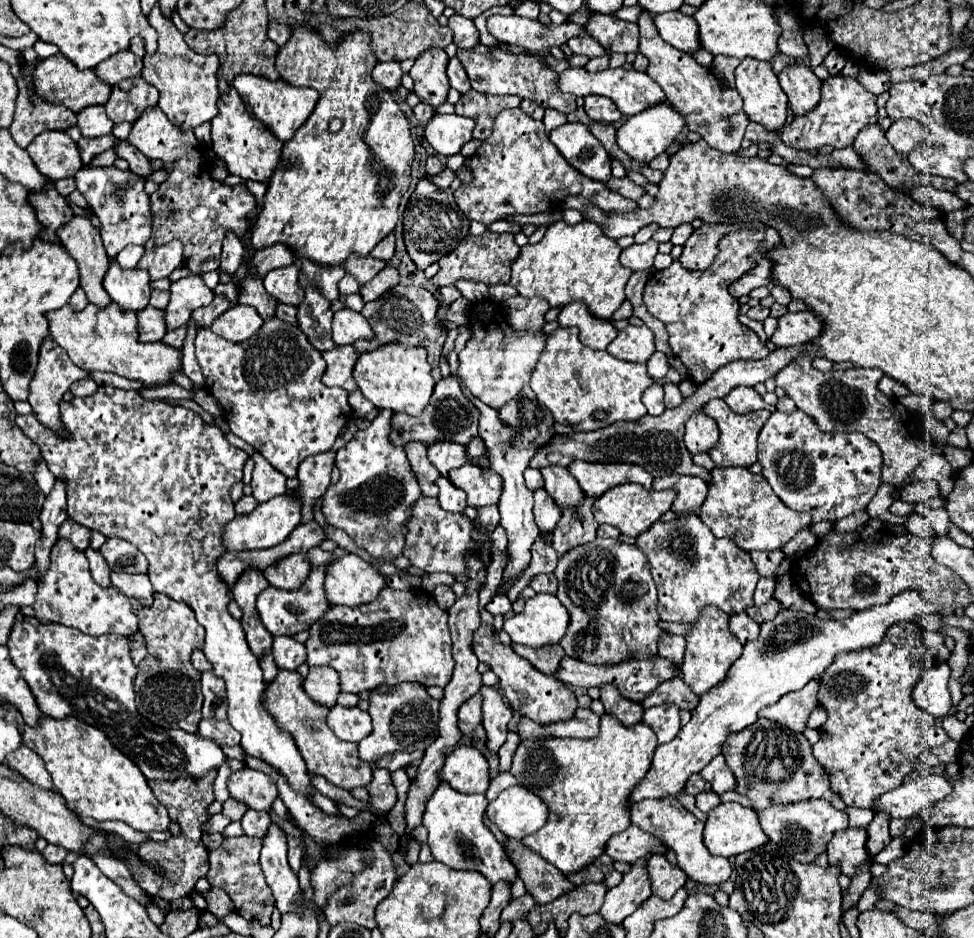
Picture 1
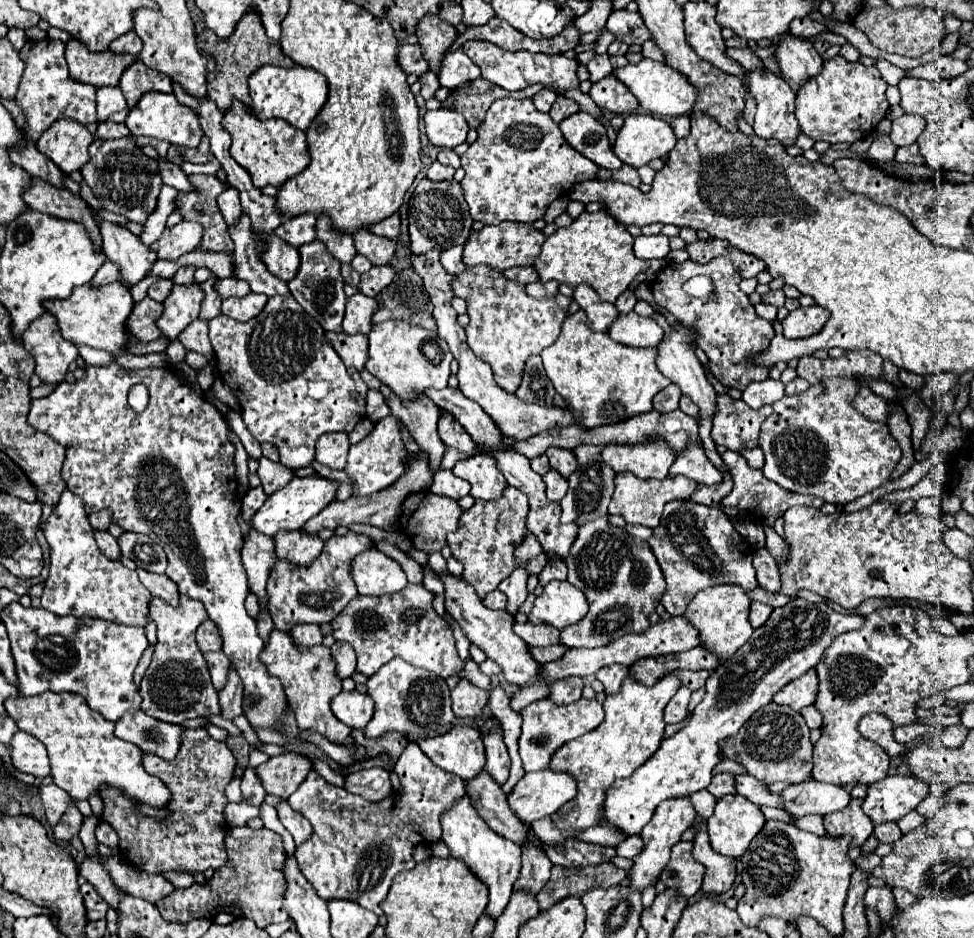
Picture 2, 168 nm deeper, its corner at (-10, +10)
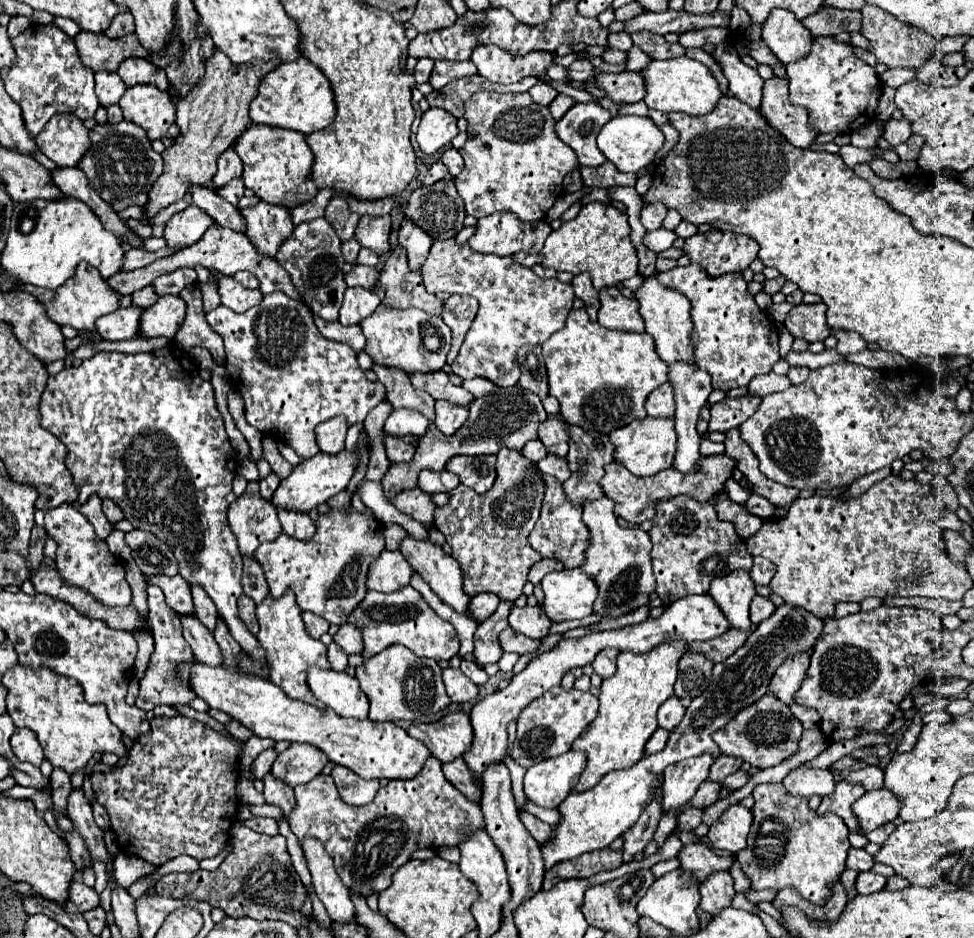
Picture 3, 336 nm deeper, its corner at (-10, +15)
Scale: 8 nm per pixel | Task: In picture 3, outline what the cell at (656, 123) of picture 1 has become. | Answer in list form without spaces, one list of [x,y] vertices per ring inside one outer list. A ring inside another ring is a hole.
[[[618,115],[618,117],[612,117],[602,127],[602,131],[598,133],[598,149],[622,173],[638,173],[638,171],[642,171],[648,163],[652,163],[656,151],[662,145],[664,145],[664,135],[662,135],[658,125],[650,117]]]

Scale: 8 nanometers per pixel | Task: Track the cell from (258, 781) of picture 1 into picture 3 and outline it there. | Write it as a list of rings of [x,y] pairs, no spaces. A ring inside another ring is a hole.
[[[292,743],[286,751],[278,755],[272,765],[272,773],[286,781],[290,787],[298,783],[308,783],[326,767],[328,757],[314,745]]]

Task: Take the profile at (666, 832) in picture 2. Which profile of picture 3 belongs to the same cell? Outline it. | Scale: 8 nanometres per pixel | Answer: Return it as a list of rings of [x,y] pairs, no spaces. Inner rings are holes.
[[[702,753],[698,757],[666,767],[662,811],[666,813],[666,811],[686,805],[694,797],[698,785],[708,779],[712,763],[714,763],[714,757],[710,753]]]

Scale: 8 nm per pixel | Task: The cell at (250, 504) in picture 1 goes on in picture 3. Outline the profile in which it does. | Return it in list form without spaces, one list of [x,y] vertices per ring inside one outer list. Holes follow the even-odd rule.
[[[250,481],[246,491],[228,507],[228,523],[234,531],[240,553],[254,557],[258,545],[278,539],[282,533],[276,509],[258,493],[258,481]]]

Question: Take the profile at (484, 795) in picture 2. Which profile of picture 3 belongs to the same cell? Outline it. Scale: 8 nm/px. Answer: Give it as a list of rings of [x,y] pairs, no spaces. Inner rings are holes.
[[[458,757],[458,759],[450,761],[450,763],[442,763],[442,771],[444,771],[444,777],[456,789],[460,789],[460,793],[464,793],[474,803],[480,803],[482,787],[474,785],[474,777],[470,777],[470,771],[466,769],[466,763],[462,761],[462,757]]]

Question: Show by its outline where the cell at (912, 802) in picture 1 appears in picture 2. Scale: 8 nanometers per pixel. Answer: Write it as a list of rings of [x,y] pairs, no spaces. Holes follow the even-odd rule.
[[[888,776],[868,788],[862,810],[874,824],[894,820],[898,822],[914,810],[930,792],[930,786],[914,776]]]

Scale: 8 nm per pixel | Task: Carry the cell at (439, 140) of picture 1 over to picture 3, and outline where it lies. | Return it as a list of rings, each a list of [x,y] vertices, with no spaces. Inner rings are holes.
[[[428,109],[422,115],[416,141],[426,155],[434,155],[438,149],[450,145],[450,141],[458,135],[456,119],[444,109]]]

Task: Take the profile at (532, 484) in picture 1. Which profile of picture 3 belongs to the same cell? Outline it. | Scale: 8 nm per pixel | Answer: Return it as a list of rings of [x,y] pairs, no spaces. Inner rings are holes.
[[[532,439],[532,441],[528,441],[526,445],[524,445],[524,449],[522,449],[522,455],[524,457],[528,457],[530,461],[540,461],[542,457],[546,457],[546,447],[544,447],[544,443],[540,441],[540,439]]]

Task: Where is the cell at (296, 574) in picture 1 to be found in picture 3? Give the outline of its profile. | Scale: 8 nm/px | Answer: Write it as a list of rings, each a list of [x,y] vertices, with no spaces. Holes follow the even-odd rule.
[[[278,509],[278,517],[286,535],[296,539],[310,539],[316,531],[308,513],[296,513],[288,509]]]

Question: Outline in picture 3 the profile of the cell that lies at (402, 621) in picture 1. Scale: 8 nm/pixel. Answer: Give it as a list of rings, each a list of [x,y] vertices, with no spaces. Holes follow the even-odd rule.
[[[410,585],[406,589],[398,589],[394,593],[378,593],[378,591],[368,591],[366,599],[362,601],[362,605],[358,605],[358,609],[354,609],[354,613],[350,615],[350,623],[354,623],[356,627],[362,629],[364,635],[364,659],[380,653],[382,649],[400,643],[404,647],[408,647],[412,653],[416,653],[418,657],[428,657],[434,661],[442,661],[442,659],[450,659],[458,653],[460,647],[460,639],[454,631],[454,627],[440,619],[432,607],[422,599],[422,595],[412,589]]]

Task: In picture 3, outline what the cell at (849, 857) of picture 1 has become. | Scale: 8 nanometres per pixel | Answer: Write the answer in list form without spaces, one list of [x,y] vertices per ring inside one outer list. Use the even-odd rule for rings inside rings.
[[[844,779],[836,781],[834,791],[830,795],[822,797],[822,803],[820,803],[820,807],[818,807],[816,813],[822,815],[826,811],[832,811],[832,813],[836,813],[836,815],[840,815],[844,819],[844,823],[848,825],[848,829],[852,833],[856,833],[858,831],[858,821],[856,821],[856,817],[852,813],[852,803],[858,797],[862,797],[864,793],[866,791],[864,791],[862,785],[852,785],[852,783],[844,781]]]

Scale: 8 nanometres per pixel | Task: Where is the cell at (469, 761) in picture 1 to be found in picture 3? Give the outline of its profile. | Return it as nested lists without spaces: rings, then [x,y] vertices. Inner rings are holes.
[[[464,711],[448,713],[434,723],[410,725],[406,733],[422,741],[430,749],[432,757],[440,759],[442,763],[460,757],[470,747],[470,741],[474,737],[470,717]]]

